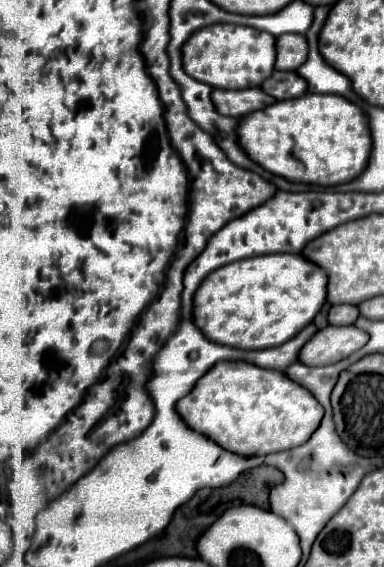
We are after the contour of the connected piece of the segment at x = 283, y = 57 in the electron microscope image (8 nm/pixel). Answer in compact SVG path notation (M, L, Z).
M281 35L277 37L277 63L279 71L297 71L307 61L307 39L305 35Z

